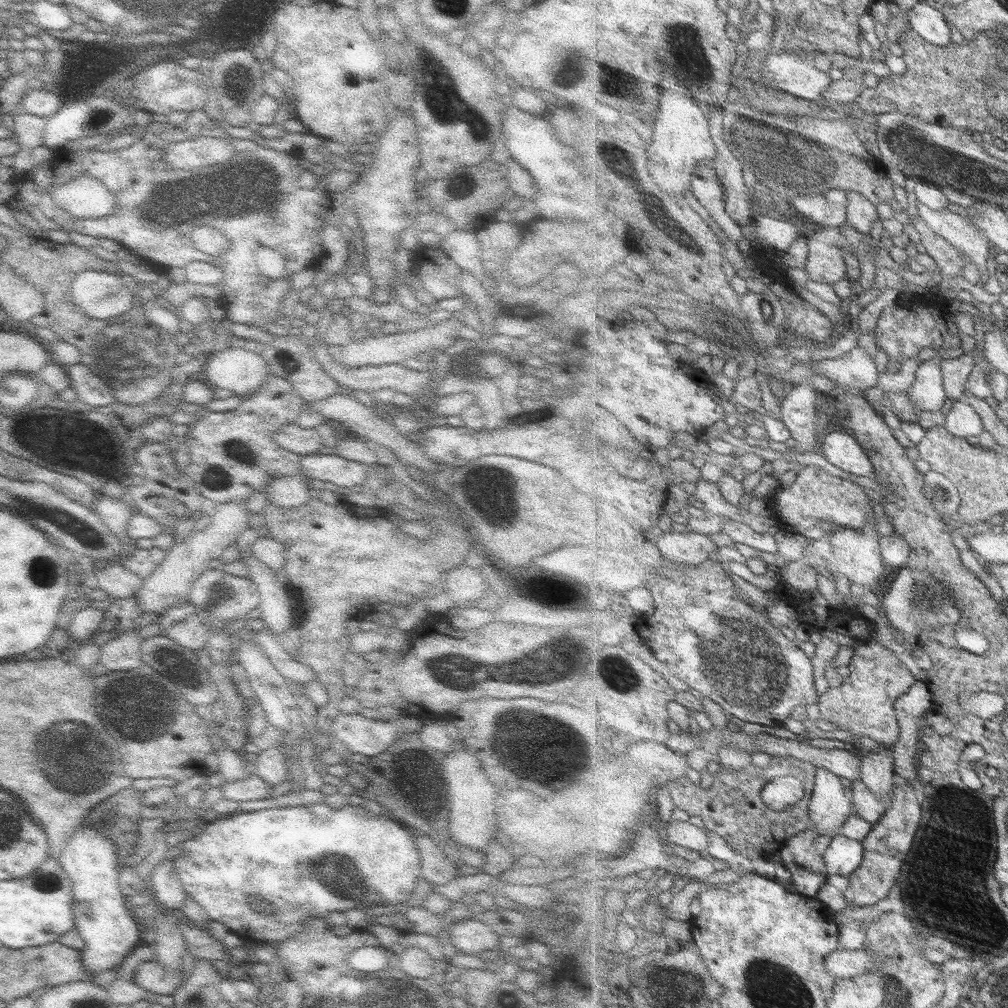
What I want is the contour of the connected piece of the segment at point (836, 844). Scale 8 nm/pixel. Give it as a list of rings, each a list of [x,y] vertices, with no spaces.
[[[840,835],[833,838],[825,851],[829,874],[852,876],[862,866],[865,859],[865,845]]]

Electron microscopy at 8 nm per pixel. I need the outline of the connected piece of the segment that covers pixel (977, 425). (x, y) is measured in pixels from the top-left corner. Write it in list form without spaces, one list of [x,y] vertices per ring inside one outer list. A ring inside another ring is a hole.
[[[965,399],[954,402],[945,426],[952,434],[963,439],[978,437],[986,432],[983,416]]]

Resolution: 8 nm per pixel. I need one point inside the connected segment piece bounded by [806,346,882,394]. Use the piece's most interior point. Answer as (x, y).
(855, 371)

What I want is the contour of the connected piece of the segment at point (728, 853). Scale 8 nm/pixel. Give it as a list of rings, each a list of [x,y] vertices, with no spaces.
[[[708,832],[711,839],[710,848],[708,849],[709,857],[720,865],[740,874],[756,872],[754,862],[752,862],[750,856],[736,850],[730,842],[727,842],[716,832]]]

